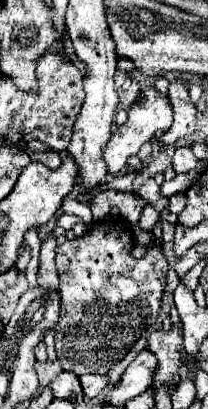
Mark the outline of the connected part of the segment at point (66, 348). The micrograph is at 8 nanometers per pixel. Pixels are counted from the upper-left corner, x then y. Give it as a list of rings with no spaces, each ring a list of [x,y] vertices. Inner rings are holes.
[[[120,220],[98,222],[84,236],[66,240],[62,246],[56,248],[56,266],[60,274],[58,290],[62,296],[62,310],[54,332],[56,332],[58,360],[66,372],[72,372],[76,376],[106,374],[118,362],[122,372],[122,368],[130,364],[132,356],[136,358],[144,350],[146,340],[154,330],[156,316],[162,310],[168,262],[158,248],[152,248],[144,258],[136,260],[130,256],[132,248],[134,248],[132,230]]]

